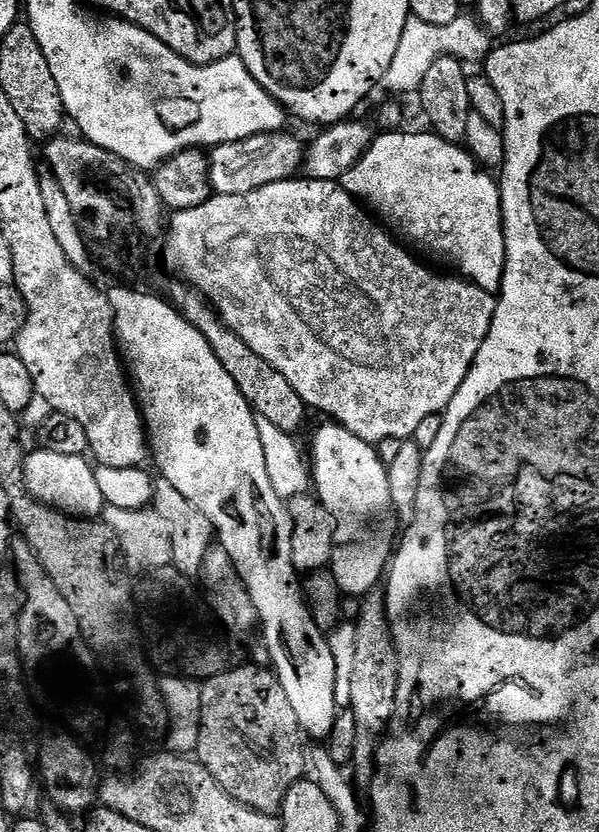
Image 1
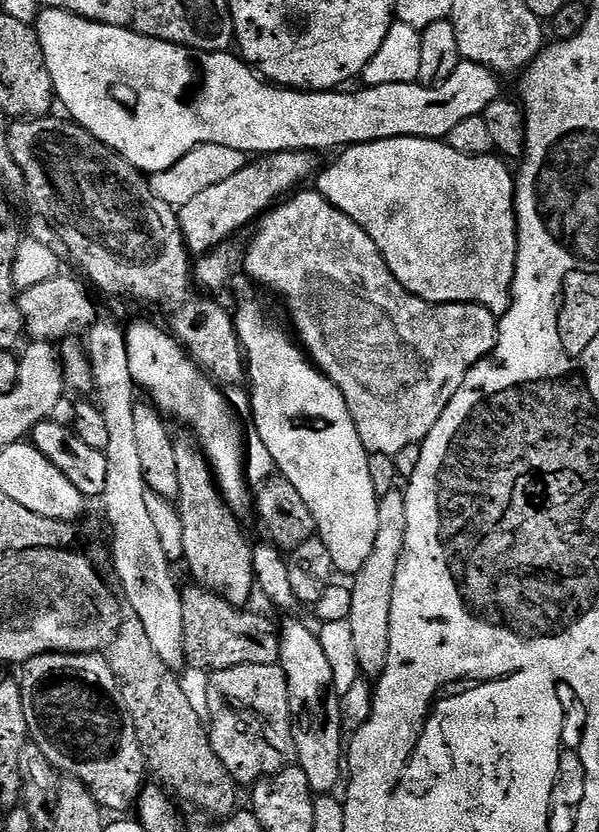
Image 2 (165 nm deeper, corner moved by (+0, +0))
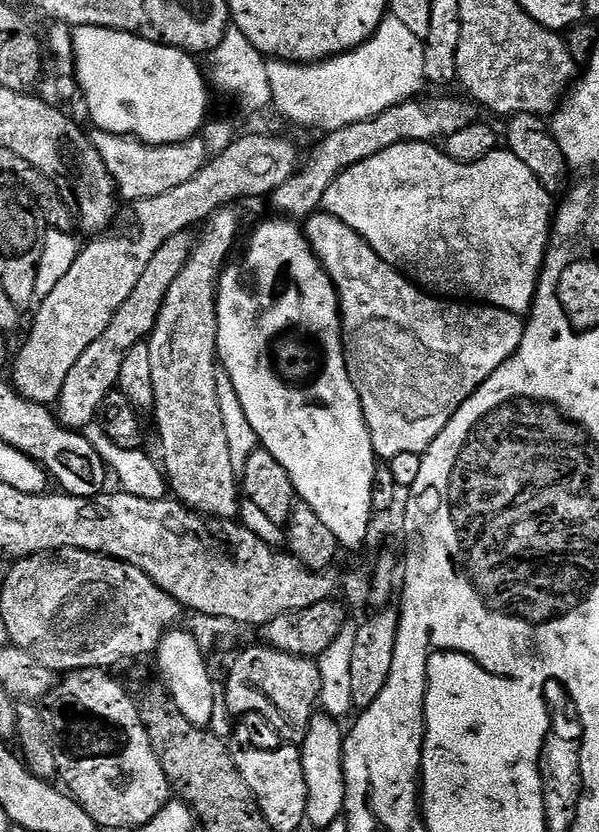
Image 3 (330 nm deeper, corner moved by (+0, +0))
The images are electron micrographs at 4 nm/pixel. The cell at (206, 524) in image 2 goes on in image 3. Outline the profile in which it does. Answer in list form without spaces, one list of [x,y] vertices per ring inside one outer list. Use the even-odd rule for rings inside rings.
[[[232,206],[219,208],[203,225],[204,233],[195,241],[186,266],[182,266],[178,278],[174,278],[162,302],[158,322],[146,341],[154,373],[154,415],[156,428],[160,431],[160,452],[164,455],[162,471],[168,481],[171,495],[201,516],[223,518],[228,522],[235,521],[240,515],[242,488],[238,483],[238,469],[234,462],[230,462],[226,426],[222,426],[222,410],[218,406],[216,289],[220,283],[220,274],[229,263],[228,255],[236,244],[236,235],[240,232],[240,216],[234,209]]]

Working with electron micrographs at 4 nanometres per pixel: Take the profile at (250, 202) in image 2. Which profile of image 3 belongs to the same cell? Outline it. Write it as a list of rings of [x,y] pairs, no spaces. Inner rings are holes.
[[[191,231],[179,232],[174,234],[174,238],[170,238],[170,242],[164,242],[158,248],[154,258],[150,258],[150,266],[142,270],[142,278],[138,278],[138,286],[134,286],[130,298],[126,298],[126,302],[118,306],[118,314],[110,318],[110,326],[106,326],[102,335],[90,342],[90,346],[86,346],[82,358],[74,362],[58,401],[58,420],[61,425],[73,430],[84,430],[99,417],[102,402],[119,385],[122,358],[126,358],[133,346],[145,343],[151,336],[158,322],[158,314],[162,310],[162,302],[174,278],[178,278],[182,266],[186,266],[190,258],[194,247],[192,235]]]

